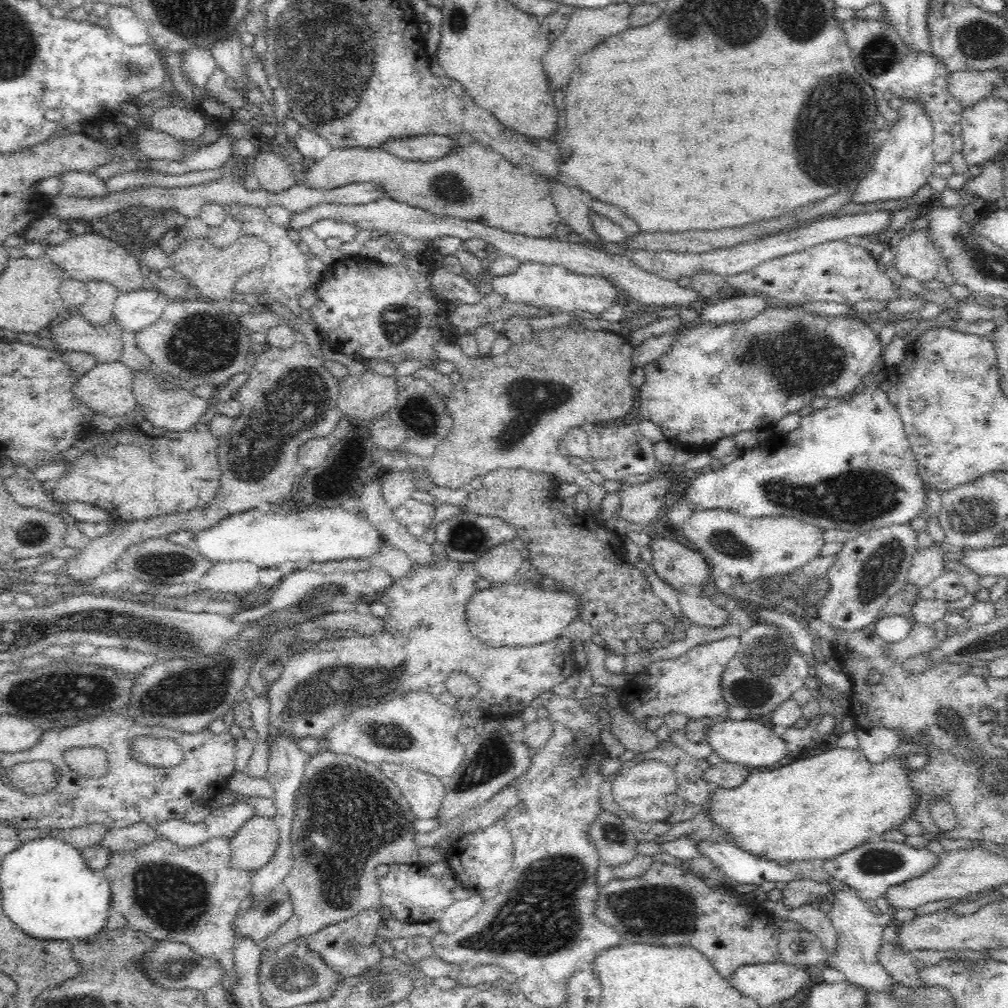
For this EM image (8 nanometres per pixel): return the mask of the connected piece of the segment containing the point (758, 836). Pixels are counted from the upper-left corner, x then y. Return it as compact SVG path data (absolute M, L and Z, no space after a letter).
M838 747L821 754L808 751L782 768L764 772L753 770L736 788L716 788L705 803L704 811L709 814L713 826L722 828L729 835L728 842L750 851L754 856L780 864L803 860L821 863L880 838L888 830L894 830L909 820L918 800L918 793L914 793L908 781L910 772L902 766L900 756L893 756L882 764L871 764L860 749L844 750Z

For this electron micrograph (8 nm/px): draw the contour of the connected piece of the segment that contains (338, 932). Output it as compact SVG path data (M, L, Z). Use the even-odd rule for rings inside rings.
M379 908L366 909L348 920L325 926L304 939L308 949L316 951L322 957L322 961L341 977L362 975L375 968L383 958L378 945L372 943L376 938L376 926L383 918L384 915Z

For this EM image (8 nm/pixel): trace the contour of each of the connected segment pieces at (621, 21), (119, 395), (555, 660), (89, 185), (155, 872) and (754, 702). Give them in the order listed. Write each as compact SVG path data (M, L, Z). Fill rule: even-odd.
M620 2L604 6L604 8L577 7L575 12L567 19L567 27L564 32L551 42L548 50L542 56L543 69L546 70L548 80L556 90L562 88L564 84L568 84L570 74L574 72L578 58L606 40L608 36L612 36L614 32L622 32L622 30L630 28L629 16L631 8L632 6L628 2Z
M118 360L104 364L97 362L92 367L92 370L89 370L86 374L79 375L79 379L74 383L72 390L76 398L90 410L119 419L121 416L135 411L138 406L132 392L133 382L133 369L126 366L122 361Z
M442 557L434 564L413 563L410 570L394 581L379 600L386 605L386 616L382 618L384 628L372 637L344 637L320 641L313 649L292 655L286 662L280 678L266 688L270 702L266 742L272 750L276 735L290 736L298 744L307 737L314 738L320 749L317 754L330 751L327 736L332 728L344 722L352 705L356 708L376 706L390 702L406 692L432 694L437 702L454 708L461 714L476 708L495 711L500 716L512 717L532 706L534 699L551 692L556 684L566 680L574 670L581 670L572 653L573 639L566 633L542 644L515 647L488 647L470 635L466 627L466 602L476 592L477 572L473 562L458 562ZM455 672L462 672L478 681L480 690L473 698L456 698L446 689L446 682Z
M78 171L62 172L56 176L60 180L59 192L74 197L106 197L108 189L104 181L98 179L94 173Z
M163 837L137 848L134 852L116 853L111 851L110 862L103 875L111 886L111 906L125 919L125 926L146 933L157 941L181 942L196 954L216 959L225 971L225 986L230 989L237 983L234 971L234 931L232 920L240 910L240 902L251 894L252 870L231 866L230 839L214 838L195 847L179 847Z
M755 620L748 630L740 634L739 641L740 648L720 674L721 699L729 707L746 708L748 718L768 716L803 686L809 676L808 662L794 648L791 634L772 623Z

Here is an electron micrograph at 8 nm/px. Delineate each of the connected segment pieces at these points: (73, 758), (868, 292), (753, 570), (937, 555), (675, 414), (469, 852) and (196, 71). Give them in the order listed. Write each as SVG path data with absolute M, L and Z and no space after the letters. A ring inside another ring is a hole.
M75 747L64 752L69 769L88 778L100 778L108 772L107 753L100 748Z
M845 240L827 241L808 249L771 258L747 272L724 277L726 292L731 296L758 294L772 300L794 304L807 302L837 302L852 305L862 300L886 302L895 299L919 298L902 284L894 291L893 281L886 272L878 269L878 259L860 246L852 246Z
M724 509L694 510L680 528L711 565L722 568L722 574L728 574L735 582L788 574L818 557L824 544L822 529L800 519L786 516L748 518Z
M936 544L918 549L912 557L906 582L920 589L929 585L935 578L944 574L944 558L946 555Z
M786 307L764 309L751 319L739 323L700 323L680 331L680 338L672 344L672 350L666 356L643 366L646 372L646 382L640 388L640 410L645 420L651 420L660 426L666 439L674 439L678 445L694 449L709 447L712 442L724 436L734 436L743 430L760 429L764 425L774 424L792 412L798 412L807 404L810 405L812 396L827 396L832 403L843 399L846 395L863 382L863 379L875 373L882 361L884 353L878 335L862 321L862 317L840 315L834 317L815 316L802 309L786 309Z
M501 819L492 826L476 830L458 838L447 857L447 866L457 883L473 892L499 886L513 863L513 837Z
M194 47L188 52L180 53L182 73L186 74L196 86L204 88L208 78L214 74L217 68L216 61L212 57L211 49Z

